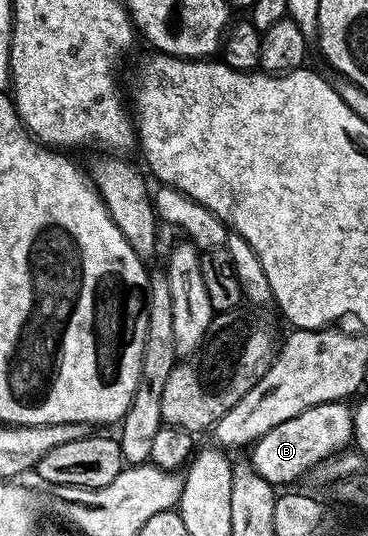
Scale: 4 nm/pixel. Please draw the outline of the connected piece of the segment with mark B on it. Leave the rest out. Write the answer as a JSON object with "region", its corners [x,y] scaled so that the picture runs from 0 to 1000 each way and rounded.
{"region":[[[929,748],[872,752],[861,759],[840,759],[840,767],[818,767],[807,782],[785,782],[785,789],[742,797],[731,812],[690,826],[679,840],[685,845],[677,847],[682,869],[750,909],[769,909],[777,897],[791,897],[799,890],[821,892],[837,875],[870,868],[886,853],[908,853],[957,828],[957,769],[957,757]]]}

